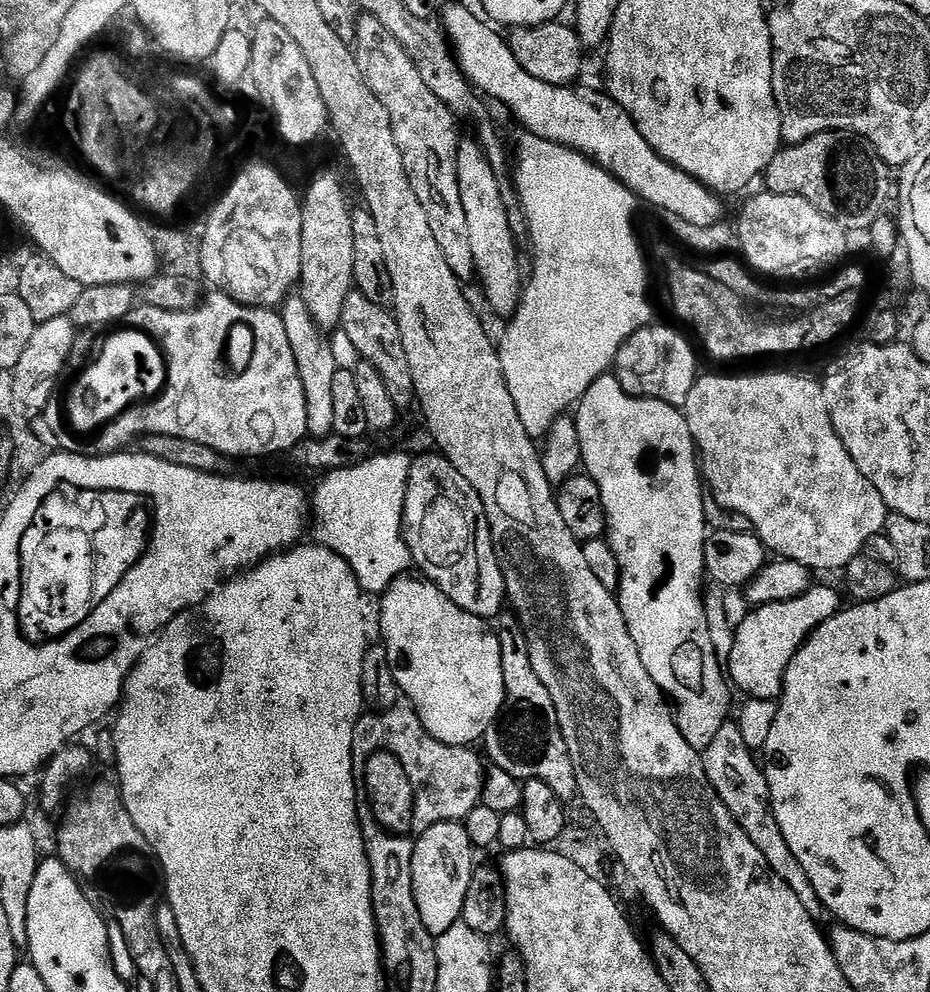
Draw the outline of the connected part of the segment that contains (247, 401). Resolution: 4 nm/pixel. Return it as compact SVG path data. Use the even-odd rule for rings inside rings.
M209 291L203 297L199 308L191 308L185 312L171 312L170 310L158 310L157 308L149 308L147 306L137 306L132 309L132 313L128 315L126 324L123 329L127 336L144 336L144 340L148 340L148 356L144 356L144 364L136 364L136 376L140 376L140 380L144 380L144 384L156 384L156 392L152 392L152 396L148 396L147 406L138 406L128 414L124 420L117 421L116 425L107 429L99 443L89 445L88 452L91 456L111 456L119 453L132 439L154 434L170 434L174 438L190 438L190 442L202 442L204 446L212 447L218 452L223 452L231 458L239 458L238 456L272 456L276 452L276 447L281 450L287 449L298 440L305 439L308 436L308 423L306 422L306 394L302 394L302 378L298 378L298 362L294 362L294 350L290 350L290 338L286 338L286 326L282 326L282 318L279 311L270 308L251 308L245 304L234 302L234 298L230 298L225 292ZM252 332L252 336L260 345L252 344L248 348L248 352L244 352L239 356L236 353L236 344L240 344L244 340L244 335ZM252 356L256 360L260 360L264 356L264 380L260 380L260 368L256 364L252 364Z

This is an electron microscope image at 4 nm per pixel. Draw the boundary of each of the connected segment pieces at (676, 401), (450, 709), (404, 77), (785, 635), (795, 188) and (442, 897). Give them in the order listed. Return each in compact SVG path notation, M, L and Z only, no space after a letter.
M656 322L649 327L639 328L620 347L616 355L614 375L631 396L645 396L683 409L686 398L690 398L690 390L698 379L696 352L682 333Z
M412 575L396 577L396 581L383 592L381 600L384 601L380 604L380 632L384 635L382 643L388 652L394 678L398 678L401 693L407 703L416 709L424 729L430 735L443 744L475 745L483 741L504 705L500 637L488 629L489 621L462 610L437 584L423 575Z
M364 14L356 22L356 42L354 45L358 70L366 78L366 86L386 106L390 114L390 126L394 130L394 142L402 154L406 178L426 210L426 219L430 221L430 231L446 258L446 266L462 282L468 282L476 276L474 254L470 247L470 229L466 223L466 210L462 210L462 194L458 194L458 154L456 146L460 143L461 133L456 133L457 117L451 110L438 102L434 94L422 82L414 62L402 50L402 42L378 22L378 18Z
M814 586L790 602L762 604L753 607L746 622L736 629L734 650L726 661L726 672L731 683L753 700L773 700L784 691L784 675L798 650L816 631L818 625L834 618L841 611L840 596L832 588Z
M845 131L819 132L809 140L780 149L762 180L768 192L806 198L843 228L868 230L879 216L885 215L888 195L894 192L891 174L889 165L863 136Z
M449 822L430 826L422 835L416 837L416 849L412 859L412 885L414 886L414 898L418 902L418 914L422 914L422 922L430 934L439 937L450 926L461 923L464 915L464 903L466 902L466 890L470 886L474 861L474 849L470 838L466 834L463 823Z

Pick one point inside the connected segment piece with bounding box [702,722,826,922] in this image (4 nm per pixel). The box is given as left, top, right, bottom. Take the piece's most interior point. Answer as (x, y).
(738, 778)

